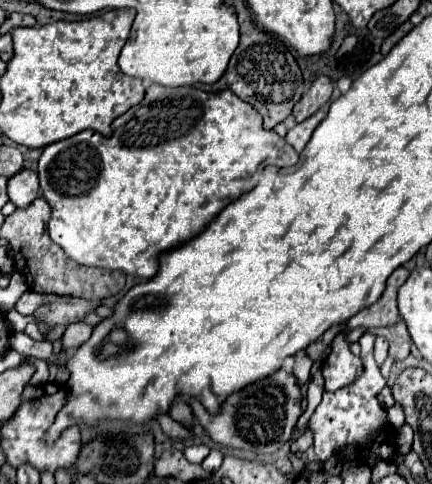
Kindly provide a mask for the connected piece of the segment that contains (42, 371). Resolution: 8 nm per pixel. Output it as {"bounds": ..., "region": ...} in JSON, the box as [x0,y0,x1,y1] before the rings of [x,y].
{"bounds":[30,359,48,387],"region":[[[34,359],[34,365],[36,365],[36,373],[34,373],[34,377],[30,379],[30,385],[38,387],[38,385],[48,383],[48,365],[46,365],[46,361]]]}

